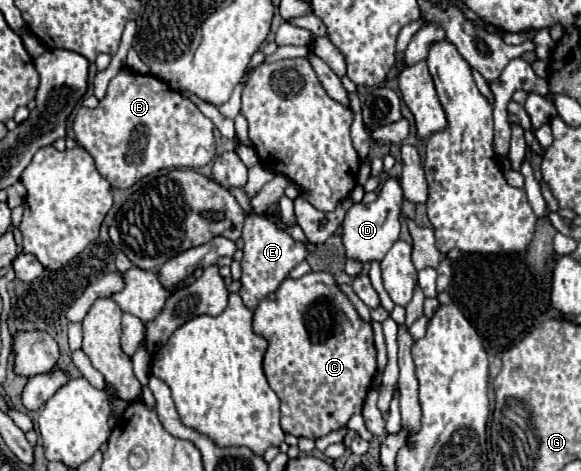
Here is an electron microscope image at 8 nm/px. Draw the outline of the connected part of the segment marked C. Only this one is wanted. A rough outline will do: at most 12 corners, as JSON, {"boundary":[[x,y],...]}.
{"boundary":[[332,274],[286,278],[254,310],[286,434],[362,410],[372,326]]}

